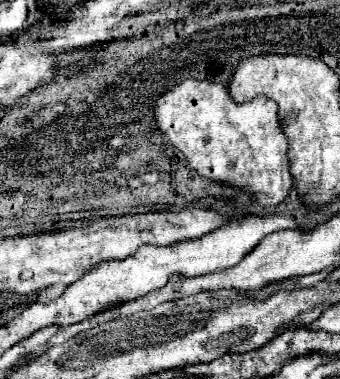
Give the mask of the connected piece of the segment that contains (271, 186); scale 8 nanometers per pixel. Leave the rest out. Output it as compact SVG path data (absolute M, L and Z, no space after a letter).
M186 78L180 84L172 86L166 96L160 96L154 118L158 128L186 156L190 166L200 176L218 184L228 184L232 188L246 190L264 208L278 206L286 202L286 198L290 196L294 180L292 180L290 164L286 158L286 136L282 134L282 128L278 122L278 106L266 96L256 96L250 102L236 104L232 102L228 88L224 84Z

